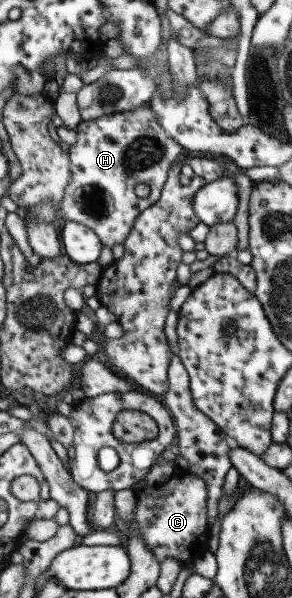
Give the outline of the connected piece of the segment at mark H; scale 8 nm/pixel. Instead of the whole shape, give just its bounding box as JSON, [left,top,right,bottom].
[58,104,184,249]

